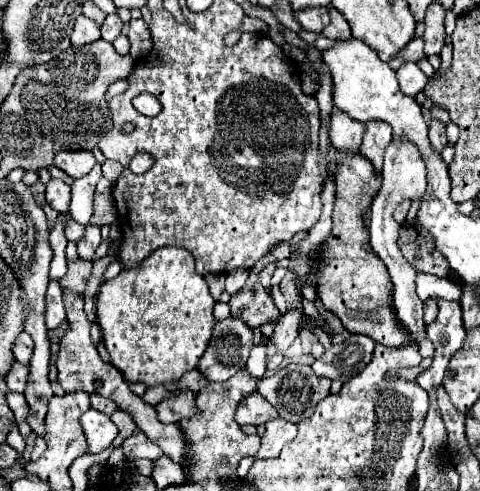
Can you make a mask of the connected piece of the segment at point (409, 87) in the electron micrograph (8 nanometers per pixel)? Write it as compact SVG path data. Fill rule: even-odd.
M406 62L402 68L396 70L396 74L398 74L402 94L408 94L408 96L416 96L428 84L428 76L418 68L416 62Z

